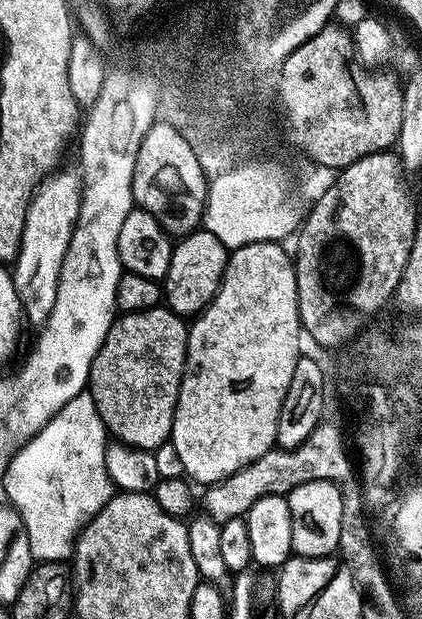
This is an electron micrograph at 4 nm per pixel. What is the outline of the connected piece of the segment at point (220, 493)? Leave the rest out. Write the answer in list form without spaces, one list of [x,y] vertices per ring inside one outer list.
[[[320,424],[295,450],[275,448],[269,450],[260,460],[252,460],[240,472],[224,480],[205,487],[206,495],[201,495],[200,506],[203,506],[205,517],[216,523],[227,522],[233,518],[246,516],[254,502],[262,497],[272,495],[289,496],[300,484],[312,480],[328,480],[341,483],[342,478],[350,474],[350,458],[346,455],[346,446],[342,443],[342,434],[334,426]]]

